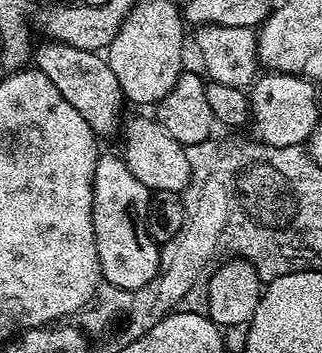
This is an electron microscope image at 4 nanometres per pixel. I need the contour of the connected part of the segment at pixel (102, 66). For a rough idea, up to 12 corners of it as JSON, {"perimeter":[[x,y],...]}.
{"perimeter":[[44,40],[34,66],[98,136],[126,99],[103,53]]}

